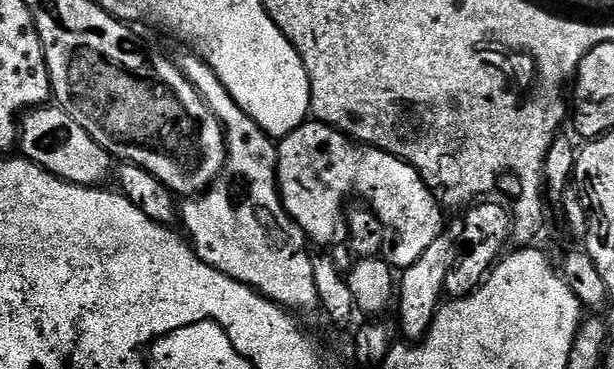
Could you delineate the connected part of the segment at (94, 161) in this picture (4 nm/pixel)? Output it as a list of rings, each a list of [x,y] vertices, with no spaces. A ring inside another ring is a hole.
[[[59,106],[29,108],[19,117],[18,152],[23,159],[46,169],[51,176],[57,176],[60,180],[68,180],[72,184],[81,184],[87,188],[103,185],[105,183],[103,180],[107,176],[109,179],[114,168],[113,157],[109,156],[105,148],[98,146],[98,142],[94,142],[94,138],[90,138],[90,134],[86,134],[86,130],[82,130],[82,126],[78,126],[78,122],[74,122],[74,118],[70,118],[70,114],[66,114],[66,110],[62,110]]]

